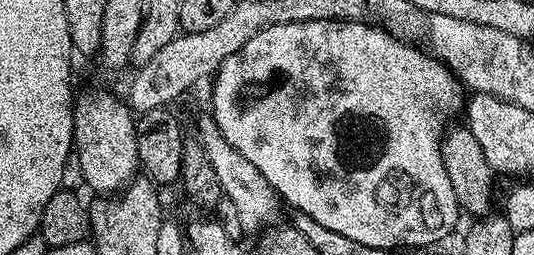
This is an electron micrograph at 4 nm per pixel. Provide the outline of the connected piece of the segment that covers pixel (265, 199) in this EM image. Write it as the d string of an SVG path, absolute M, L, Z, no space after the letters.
M203 113L203 116L200 117L197 135L203 140L203 148L205 153L209 153L209 161L213 165L213 169L217 169L217 177L221 181L223 193L230 201L233 201L233 206L237 209L241 231L247 235L248 233L255 235L262 227L270 228L272 226L270 223L279 215L281 200L269 185L269 181L265 181L261 169L257 169L257 165L245 161L245 157L241 157L241 153L237 153L237 149L233 149L233 145L229 145L225 141L225 137L221 137L210 114Z

